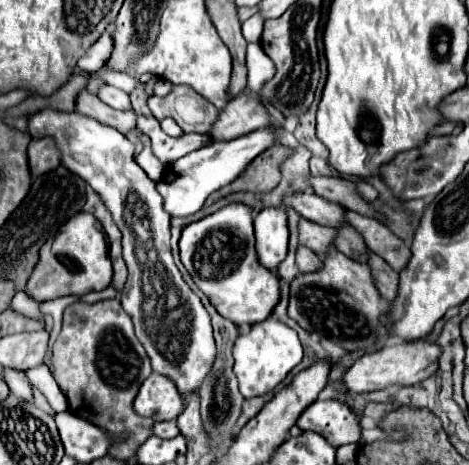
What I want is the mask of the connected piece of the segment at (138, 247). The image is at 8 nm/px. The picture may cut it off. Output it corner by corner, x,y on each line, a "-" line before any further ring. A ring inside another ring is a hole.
43,109
37,115
29,117
29,131
33,139
51,135
55,137
61,155
63,155
63,165
83,177
101,197
101,201
107,205
107,209
113,215
115,225
123,233
123,259
129,269
129,277
125,283
125,289
121,291
121,305
125,313
133,319
135,325
135,335
143,343
147,355
151,357
151,365
155,373
161,373
175,381
179,393
187,397
187,393
197,391
201,381
209,375
213,361
215,361
215,339
213,339
213,329
211,329
211,319
209,313
205,311
201,299
191,291
191,287
183,281
181,271
177,269
173,255
171,255
171,245
169,245
169,213
163,209
163,199
157,191
155,181
147,177
147,173
137,165
135,161
135,147
133,143
121,135
117,129
101,125
99,121
91,117
83,117
81,113
59,113
53,109

